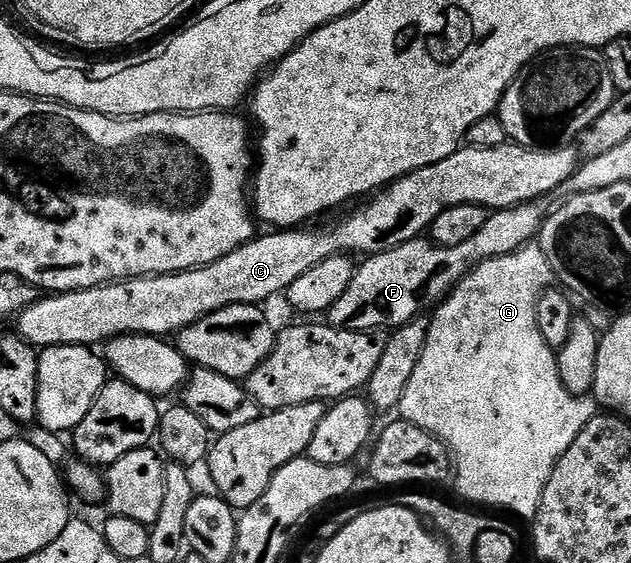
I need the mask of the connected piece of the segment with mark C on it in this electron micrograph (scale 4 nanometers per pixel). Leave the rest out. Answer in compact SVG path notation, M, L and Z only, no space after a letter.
M514 143L501 147L485 147L472 149L461 147L449 159L441 159L441 163L421 167L409 175L399 177L390 185L378 190L360 209L355 209L344 221L336 225L327 225L324 229L312 227L296 227L282 231L267 231L267 234L256 236L245 242L240 249L217 259L212 265L202 265L200 269L186 269L184 273L166 273L160 277L132 277L130 281L117 281L110 285L98 285L92 289L76 289L74 293L57 293L40 296L31 306L17 318L18 336L24 337L30 345L46 347L49 345L86 345L98 346L120 337L126 333L147 333L151 337L166 338L178 335L182 329L197 323L205 315L213 311L221 311L234 305L262 306L270 297L286 294L287 288L309 267L317 267L317 263L325 263L330 257L344 255L370 255L384 253L393 247L401 247L401 243L422 238L430 230L433 219L441 215L441 211L449 211L449 207L461 207L465 203L480 205L482 209L512 209L518 205L527 205L530 201L543 199L546 193L554 189L562 190L567 181L575 174L581 164L581 153L575 145L566 145L563 149L530 149Z

